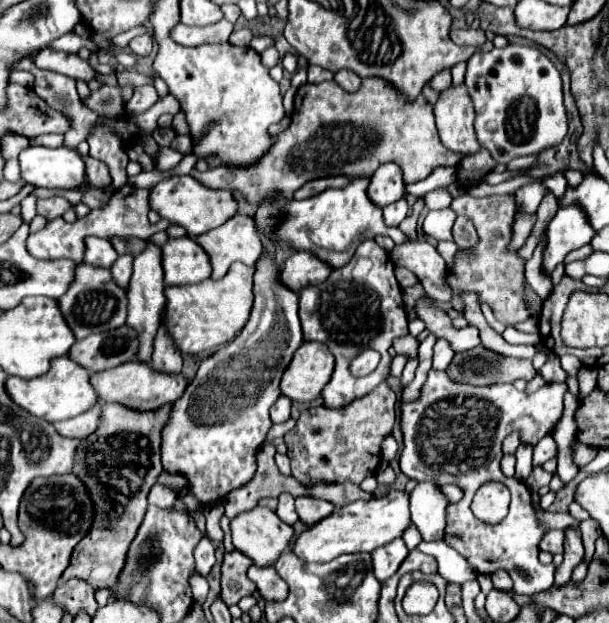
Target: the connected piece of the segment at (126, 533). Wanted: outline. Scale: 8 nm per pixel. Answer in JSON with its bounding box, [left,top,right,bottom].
[61,403,171,589]

